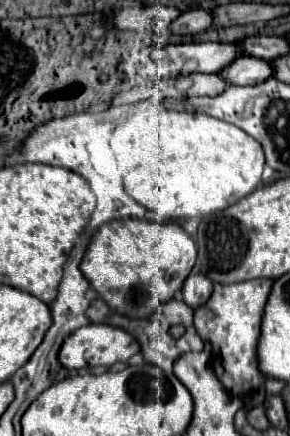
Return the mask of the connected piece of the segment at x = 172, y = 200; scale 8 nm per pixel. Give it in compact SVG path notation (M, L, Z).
M146 107L118 121L112 133L110 147L118 161L126 193L164 219L206 217L214 211L224 211L262 185L262 171L266 163L262 145L232 123L214 119L210 115Z

